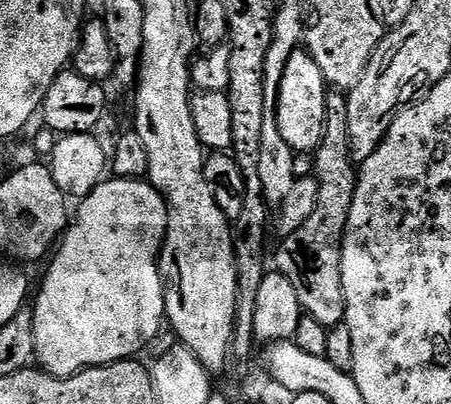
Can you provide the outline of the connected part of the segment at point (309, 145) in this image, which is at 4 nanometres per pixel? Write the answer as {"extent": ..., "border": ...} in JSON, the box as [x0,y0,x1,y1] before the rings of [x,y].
{"extent":[277,50,328,154],"border":[[[305,50],[294,51],[284,67],[284,76],[280,80],[277,116],[280,134],[296,154],[314,153],[324,138],[324,118],[326,117],[326,93],[328,85],[320,66]]]}

